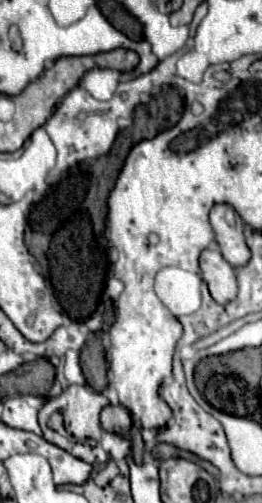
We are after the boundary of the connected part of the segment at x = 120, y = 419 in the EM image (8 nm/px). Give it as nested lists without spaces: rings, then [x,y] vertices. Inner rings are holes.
[[[108,405],[100,413],[100,423],[102,423],[102,429],[108,431],[108,433],[116,433],[116,435],[128,437],[132,419],[130,419],[130,413],[128,413],[126,407],[122,407],[122,405],[112,407],[112,405]]]

